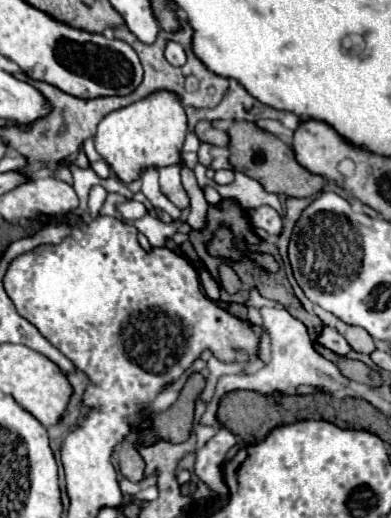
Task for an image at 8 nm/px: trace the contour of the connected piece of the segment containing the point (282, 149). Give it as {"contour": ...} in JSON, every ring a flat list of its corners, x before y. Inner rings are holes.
{"contour":[[231,122,227,134,229,134,229,152,231,152,229,164,233,166,233,170,243,172,245,176,257,180,267,192,305,198,305,196,315,196,323,188,325,178,315,176,309,170,305,170,301,164,297,164,291,146,283,144,277,136,263,132,253,122]]}

